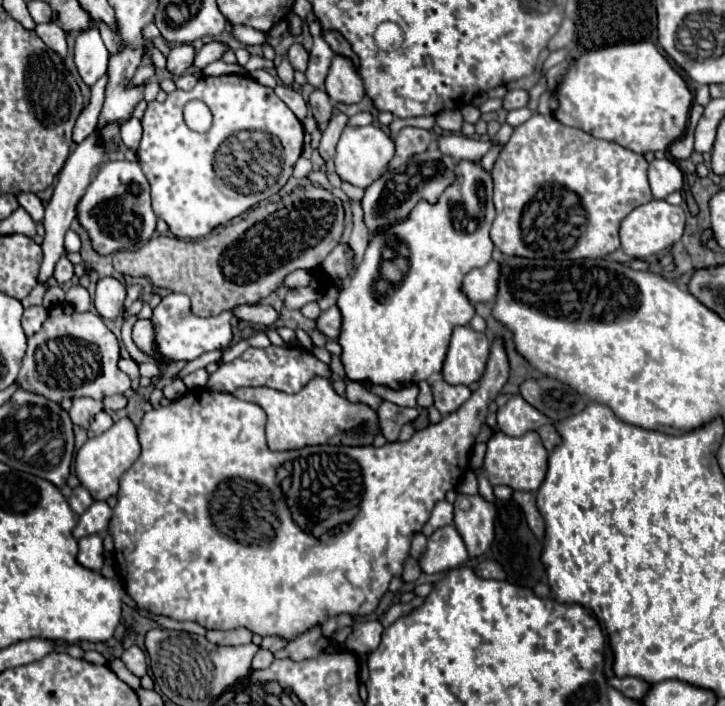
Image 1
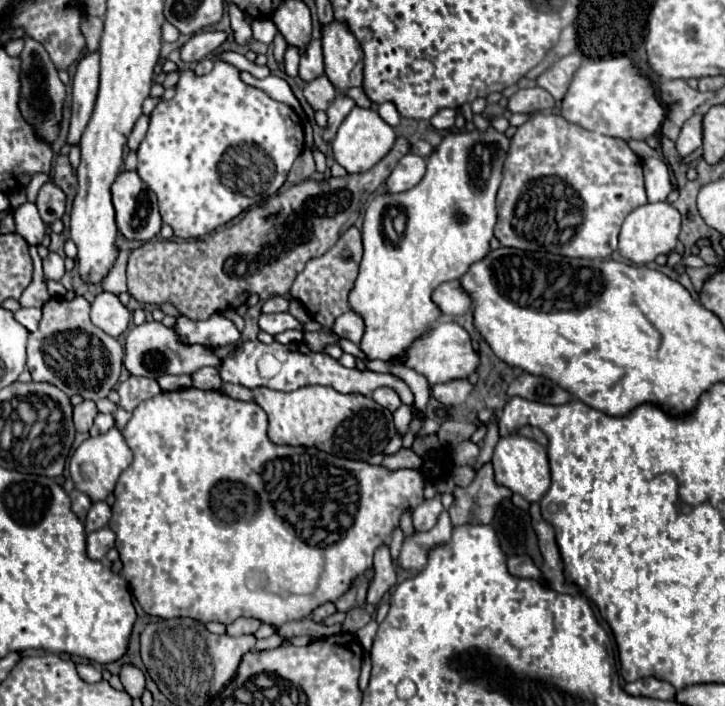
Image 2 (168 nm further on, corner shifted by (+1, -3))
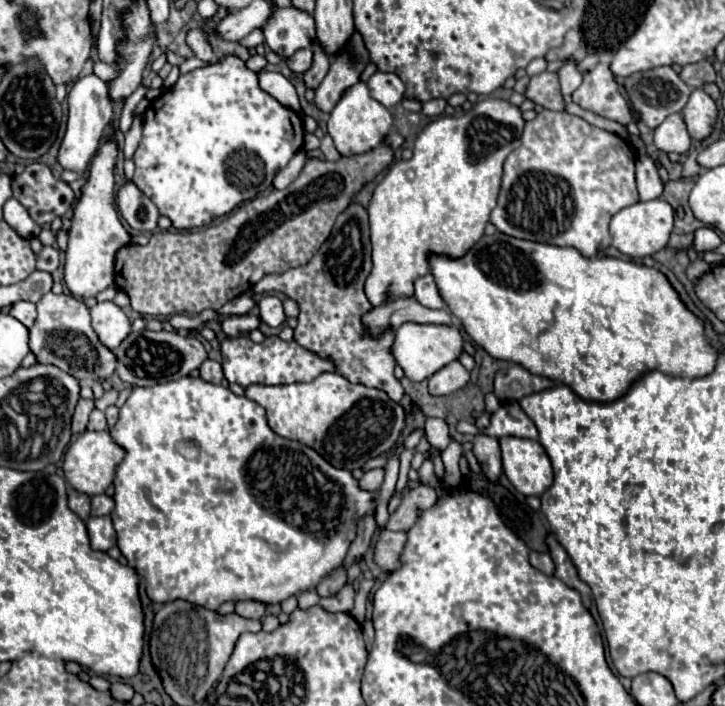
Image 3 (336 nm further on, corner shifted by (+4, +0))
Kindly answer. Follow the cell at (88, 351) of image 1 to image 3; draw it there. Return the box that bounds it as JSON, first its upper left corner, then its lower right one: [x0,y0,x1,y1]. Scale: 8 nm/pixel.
[30,294,116,384]

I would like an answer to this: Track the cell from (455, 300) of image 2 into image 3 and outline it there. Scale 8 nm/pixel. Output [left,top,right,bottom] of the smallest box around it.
[414,274,446,308]

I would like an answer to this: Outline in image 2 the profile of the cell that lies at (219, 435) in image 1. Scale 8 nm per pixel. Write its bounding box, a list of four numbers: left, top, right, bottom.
[109,387,450,627]

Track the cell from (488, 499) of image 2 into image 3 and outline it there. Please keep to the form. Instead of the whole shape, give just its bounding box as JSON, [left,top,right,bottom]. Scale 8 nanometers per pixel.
[474,434,502,482]

